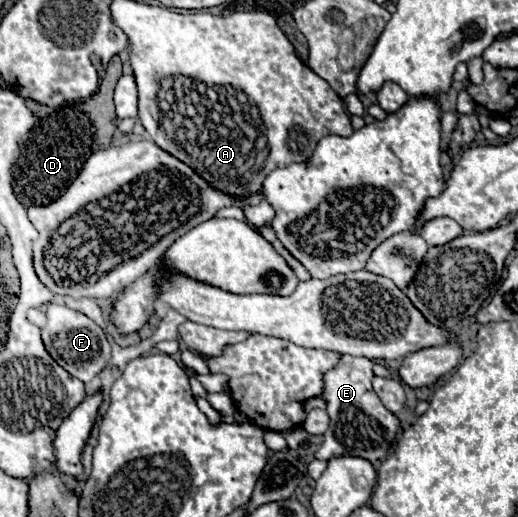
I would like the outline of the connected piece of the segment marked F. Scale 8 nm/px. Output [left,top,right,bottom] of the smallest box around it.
[42,302,110,384]

